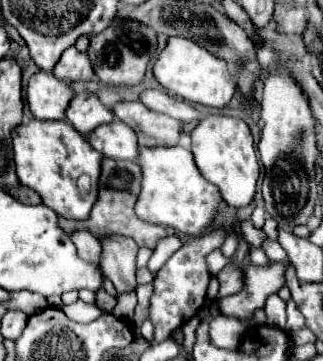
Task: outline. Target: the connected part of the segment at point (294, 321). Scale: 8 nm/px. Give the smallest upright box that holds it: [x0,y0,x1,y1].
[286,299,304,333]

